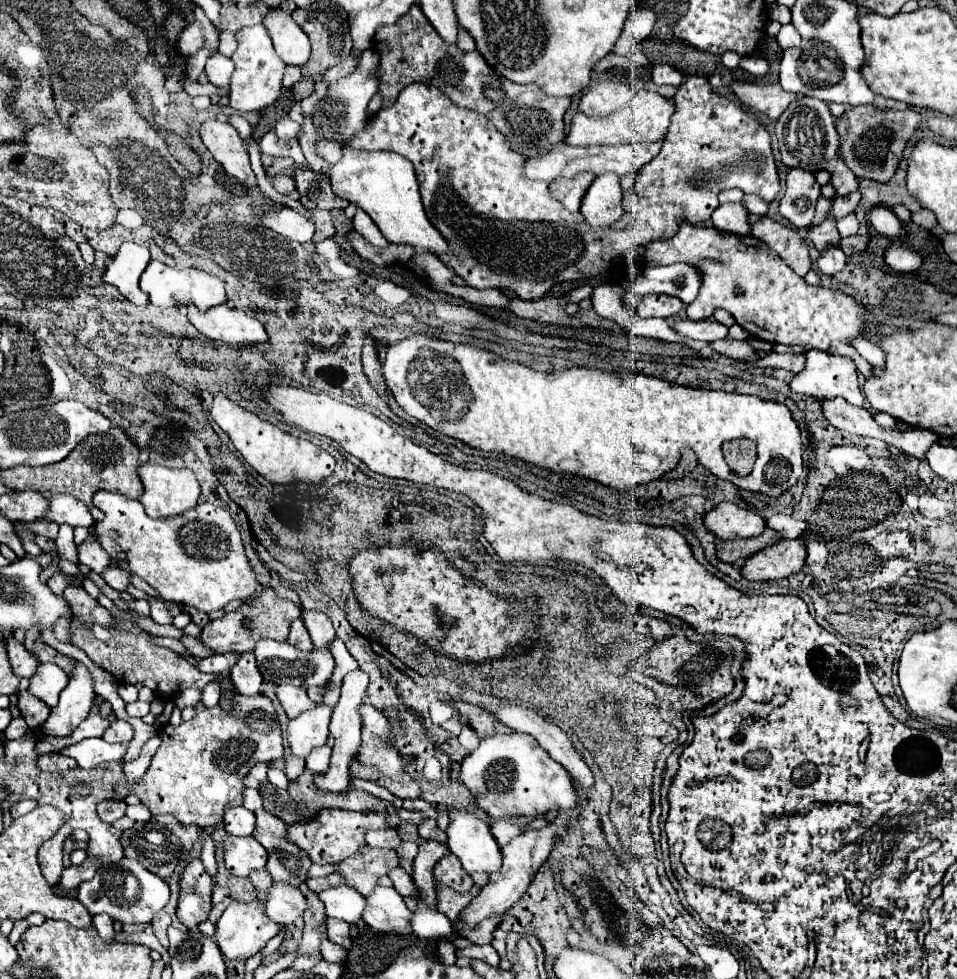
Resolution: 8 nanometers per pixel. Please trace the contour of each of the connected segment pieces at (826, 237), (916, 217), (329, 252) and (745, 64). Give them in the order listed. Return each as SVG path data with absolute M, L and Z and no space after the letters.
M827 214L821 224L811 226L809 228L809 240L817 246L819 252L823 252L829 244L839 244L839 232L835 228L835 220Z
M921 208L919 212L913 212L913 214L911 214L911 220L913 220L917 226L923 226L923 228L927 228L927 230L933 230L935 224L937 224L935 214L929 212L927 208Z
M329 238L329 240L323 240L323 242L317 244L317 252L319 252L321 256L325 256L327 260L333 260L333 258L339 258L341 246L339 246L333 238Z
M743 56L743 60L741 60L739 66L743 70L751 72L753 76L765 76L767 70L769 70L769 64L763 58L759 58L759 56Z

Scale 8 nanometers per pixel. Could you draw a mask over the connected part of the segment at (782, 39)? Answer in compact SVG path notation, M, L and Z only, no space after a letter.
M785 24L785 26L781 26L781 32L777 34L777 42L779 42L779 46L785 50L785 48L789 48L789 46L801 44L801 36L797 34L797 30L795 30L791 24Z

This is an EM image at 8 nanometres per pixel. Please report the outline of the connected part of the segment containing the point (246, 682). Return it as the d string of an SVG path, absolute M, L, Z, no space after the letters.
M245 652L245 654L241 656L241 660L233 666L233 670L231 670L231 682L233 682L233 688L235 688L239 694L245 694L245 696L259 694L263 676L261 676L261 672L257 670L253 652L249 652L249 654Z

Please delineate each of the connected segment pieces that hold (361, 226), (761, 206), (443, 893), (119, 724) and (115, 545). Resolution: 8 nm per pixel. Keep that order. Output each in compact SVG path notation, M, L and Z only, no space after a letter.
M357 208L357 214L355 214L355 218L353 218L353 228L359 232L359 234L363 234L371 244L375 244L375 246L387 246L389 242L385 240L385 236L381 236L381 230L373 224L373 220L369 218L369 216L365 216L365 212L361 212L361 208Z
M745 194L743 196L743 206L751 212L751 214L767 214L769 204L765 204L763 198L755 196L755 194Z
M439 886L437 888L437 910L443 912L453 924L459 922L459 914L463 912L463 908L473 900L475 894L479 894L479 886L473 886L469 892L461 894L453 888L447 888L447 886Z
M115 720L103 734L103 740L107 742L131 742L133 738L133 726L125 720Z
M105 490L97 492L93 504L105 512L105 518L95 526L99 542L111 560L119 564L119 558L125 558L129 570L153 586L163 600L213 612L231 600L251 600L257 596L255 572L245 556L237 524L225 508L205 502L177 516L151 518L139 500Z

